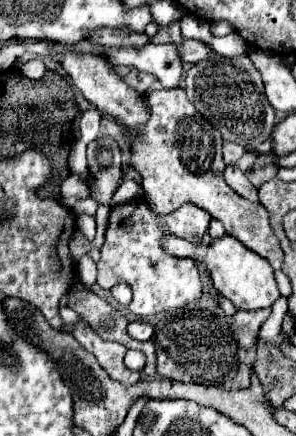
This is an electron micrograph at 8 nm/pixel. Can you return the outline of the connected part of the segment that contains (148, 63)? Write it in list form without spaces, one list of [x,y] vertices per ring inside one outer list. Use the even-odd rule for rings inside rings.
[[[170,42],[170,44],[148,44],[148,46],[140,48],[140,50],[136,50],[136,48],[106,48],[106,54],[104,56],[114,66],[118,66],[118,64],[134,66],[138,70],[144,70],[144,72],[154,74],[160,80],[160,84],[164,88],[168,88],[168,90],[170,88],[176,88],[180,84],[182,76],[184,76],[184,64],[182,64],[182,60],[178,56],[178,46],[174,42]]]

